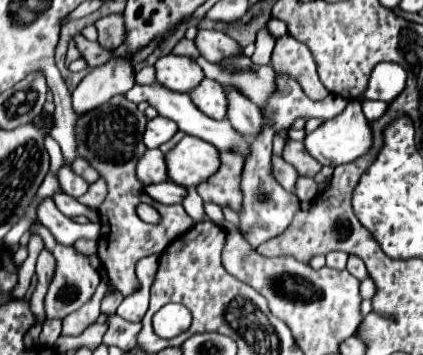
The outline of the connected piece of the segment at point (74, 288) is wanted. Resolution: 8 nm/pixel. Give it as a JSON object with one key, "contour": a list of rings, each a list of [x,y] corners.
{"contour":[[[39,221],[33,223],[31,231],[39,233],[39,235],[43,237],[45,247],[51,249],[51,253],[53,253],[53,257],[55,257],[55,261],[57,261],[55,275],[53,275],[53,279],[51,279],[51,283],[49,283],[49,291],[47,291],[47,295],[45,295],[45,315],[47,315],[47,319],[63,319],[65,315],[77,311],[83,303],[87,303],[87,301],[91,299],[93,291],[97,289],[97,285],[99,285],[99,281],[101,281],[101,279],[99,279],[99,273],[97,273],[97,269],[91,267],[87,255],[75,251],[73,247],[59,245],[59,243],[49,235],[49,231],[45,231],[45,229],[41,227]]]}

